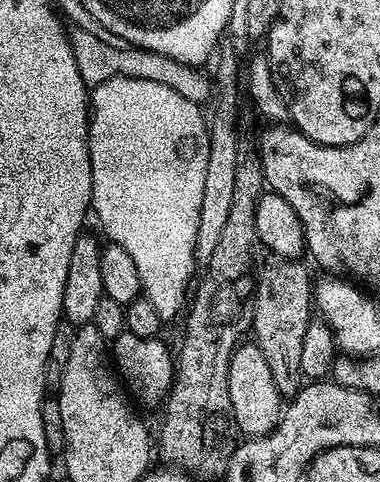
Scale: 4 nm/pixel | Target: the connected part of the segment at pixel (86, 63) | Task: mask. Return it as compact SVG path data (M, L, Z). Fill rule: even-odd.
M76 26L68 30L68 39L74 52L74 64L78 64L78 76L82 76L89 88L106 84L106 80L114 80L118 76L130 76L136 80L154 80L156 84L166 84L166 88L174 88L174 92L179 92L186 96L186 100L197 104L204 104L211 94L213 97L214 82L203 74L205 71L201 67L182 64L178 60L170 60L170 56L162 56L158 52L150 52L137 46L114 48L85 28Z

